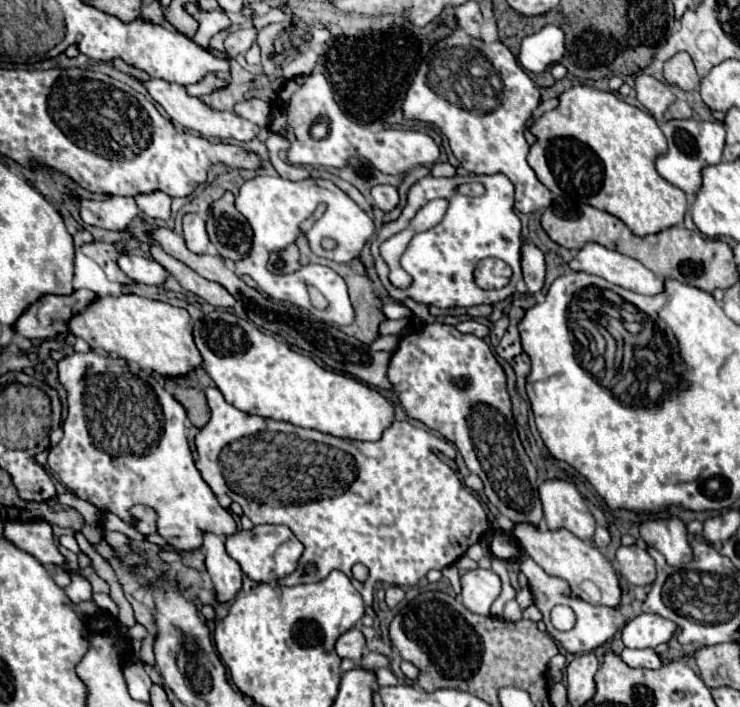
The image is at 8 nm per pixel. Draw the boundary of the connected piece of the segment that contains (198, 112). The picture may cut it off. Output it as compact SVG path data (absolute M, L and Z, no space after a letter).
M145 80L141 84L147 88L147 92L151 94L151 98L165 108L165 112L171 116L173 122L177 122L183 128L191 128L191 130L199 132L201 136L205 136L205 138L215 136L215 138L233 138L237 142L247 142L251 138L255 138L257 132L259 132L257 124L253 124L253 122L249 122L245 118L239 118L239 116L235 116L231 112L215 110L215 108L207 106L205 102L201 102L199 98L189 96L187 90L185 90L185 86L181 86L181 84L167 82L167 80Z

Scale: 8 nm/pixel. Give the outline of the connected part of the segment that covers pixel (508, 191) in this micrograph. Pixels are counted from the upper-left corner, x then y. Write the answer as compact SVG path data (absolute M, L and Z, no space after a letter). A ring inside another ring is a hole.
M499 172L487 174L487 176L469 174L469 176L453 176L453 178L435 178L429 174L409 188L407 206L403 208L401 216L397 220L385 222L381 226L379 234L371 242L371 256L375 260L375 270L379 274L379 280L393 300L403 302L405 298L411 298L419 304L437 306L437 308L457 308L457 306L471 308L471 306L479 306L479 304L501 302L515 292L517 282L523 280L521 264L519 264L519 260L521 260L519 248L521 248L521 222L513 210L513 184L505 174L499 174ZM463 182L481 182L481 184L485 184L487 192L481 198L467 198L467 196L455 194L455 186L463 184ZM435 198L449 200L445 218L431 230L415 234L411 238L405 254L401 256L401 268L413 276L413 284L407 290L397 290L393 286L387 286L389 266L379 256L381 242L401 230L409 228L409 222L415 218L419 208L423 208L429 200L435 200ZM487 256L501 258L501 260L509 262L509 266L513 268L511 282L507 286L503 286L501 290L483 290L475 284L473 270Z

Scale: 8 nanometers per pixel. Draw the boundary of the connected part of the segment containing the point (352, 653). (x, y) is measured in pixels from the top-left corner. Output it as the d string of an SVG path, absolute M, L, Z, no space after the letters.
M351 628L343 636L339 636L335 648L341 658L351 658L355 664L359 664L365 652L365 636L361 634L361 630Z

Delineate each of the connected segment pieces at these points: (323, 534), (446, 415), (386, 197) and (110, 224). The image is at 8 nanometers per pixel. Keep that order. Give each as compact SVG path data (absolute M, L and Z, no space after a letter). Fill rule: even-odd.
M207 388L205 394L211 408L211 420L195 436L199 456L197 470L201 472L203 480L217 496L227 494L233 502L241 504L245 516L249 516L253 524L285 524L305 546L305 552L299 558L299 568L289 576L279 578L281 586L319 582L331 570L341 570L353 580L351 566L361 562L369 568L369 578L363 584L353 580L353 586L363 596L365 606L371 606L373 590L363 592L363 588L373 588L377 582L413 586L431 568L441 570L461 558L467 548L473 546L489 528L487 514L479 500L469 494L469 490L459 482L457 474L433 454L431 446L427 444L431 434L409 422L401 422L405 426L401 432L393 430L391 424L377 442L337 438L285 422L277 428L275 444L275 432L271 434L267 418L237 410L223 398L219 388ZM307 562L317 564L315 576L305 576L303 568Z
M441 322L427 324L421 330L415 328L401 338L399 348L393 352L393 358L389 362L389 380L399 392L401 408L407 412L409 418L421 420L425 426L437 430L457 446L465 460L465 466L483 480L489 502L495 504L503 516L507 516L515 524L541 524L543 510L535 484L537 470L525 454L515 430L515 422L511 416L511 400L505 386L505 372L483 340L473 334L461 334L453 326Z
M375 186L371 190L371 196L373 196L375 206L381 208L383 212L391 212L397 206L397 202L399 202L395 186Z
M79 194L72 197L78 204L80 216L85 223L115 232L123 232L139 212L133 198L115 196L109 200L89 200Z

